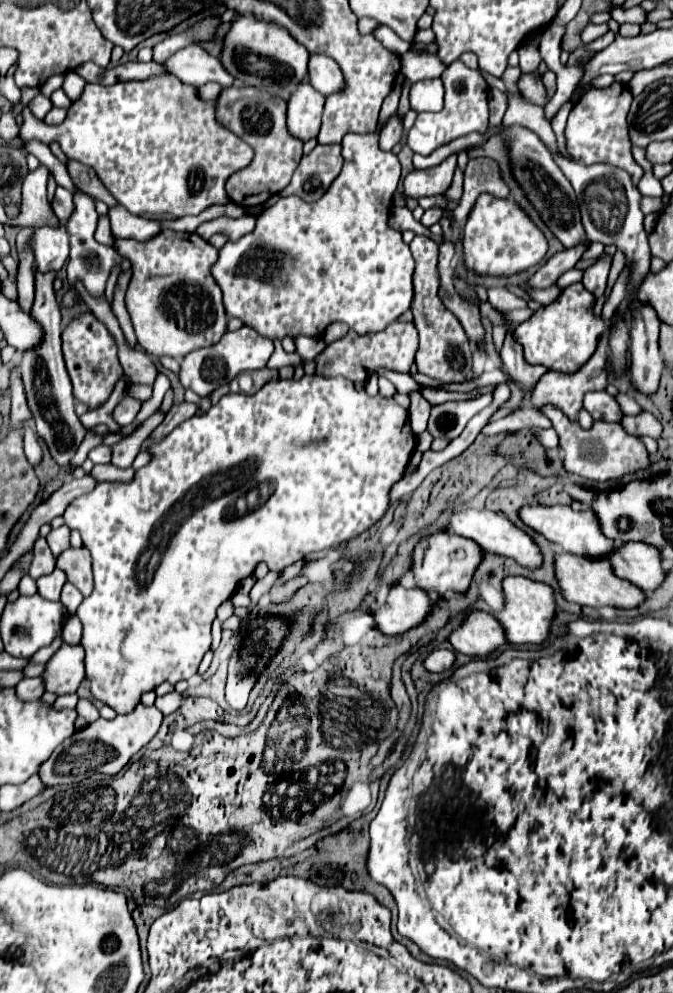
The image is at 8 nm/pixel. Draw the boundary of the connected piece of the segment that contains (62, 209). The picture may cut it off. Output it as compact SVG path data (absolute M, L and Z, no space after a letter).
M57 187L55 197L53 197L53 211L59 217L59 221L67 221L71 217L73 209L75 209L75 205L73 205L73 193L69 193L63 187Z

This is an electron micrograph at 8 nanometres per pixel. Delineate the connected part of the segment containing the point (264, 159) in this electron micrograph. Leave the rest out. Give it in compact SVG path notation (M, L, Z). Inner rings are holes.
M227 87L221 91L215 107L215 119L219 119L223 127L227 127L231 133L243 139L255 151L253 161L247 167L233 173L225 185L229 199L235 201L237 205L243 207L263 205L271 195L279 193L289 185L299 165L299 159L303 157L301 153L303 143L287 133L285 113L287 113L287 103L281 97L273 97L265 91L235 89L235 87Z

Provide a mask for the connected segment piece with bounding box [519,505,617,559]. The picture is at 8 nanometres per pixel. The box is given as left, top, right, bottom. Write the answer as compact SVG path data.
M537 505L537 507L523 507L519 511L519 515L531 529L543 533L553 545L557 545L557 549L563 549L567 553L583 555L589 559L601 559L617 549L615 541L611 541L603 533L599 533L599 523L591 509L573 509L567 505L555 505L555 507Z

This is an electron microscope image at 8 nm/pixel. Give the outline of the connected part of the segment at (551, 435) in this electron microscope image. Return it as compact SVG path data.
M535 427L535 429L533 429L533 435L535 435L535 439L537 439L543 447L547 447L547 449L557 447L557 433L555 433L553 427L551 427L551 429L539 429L539 427Z

